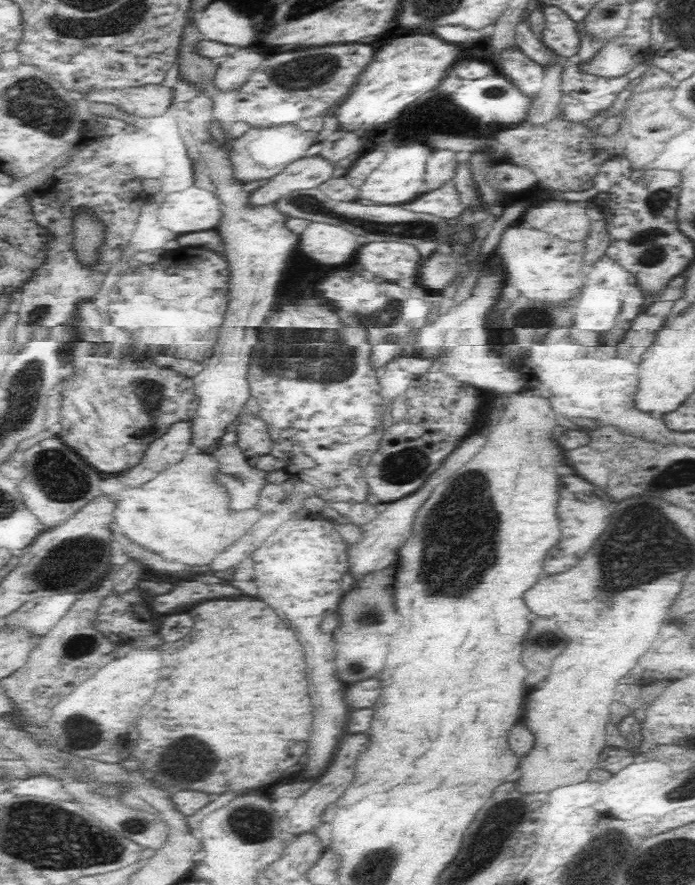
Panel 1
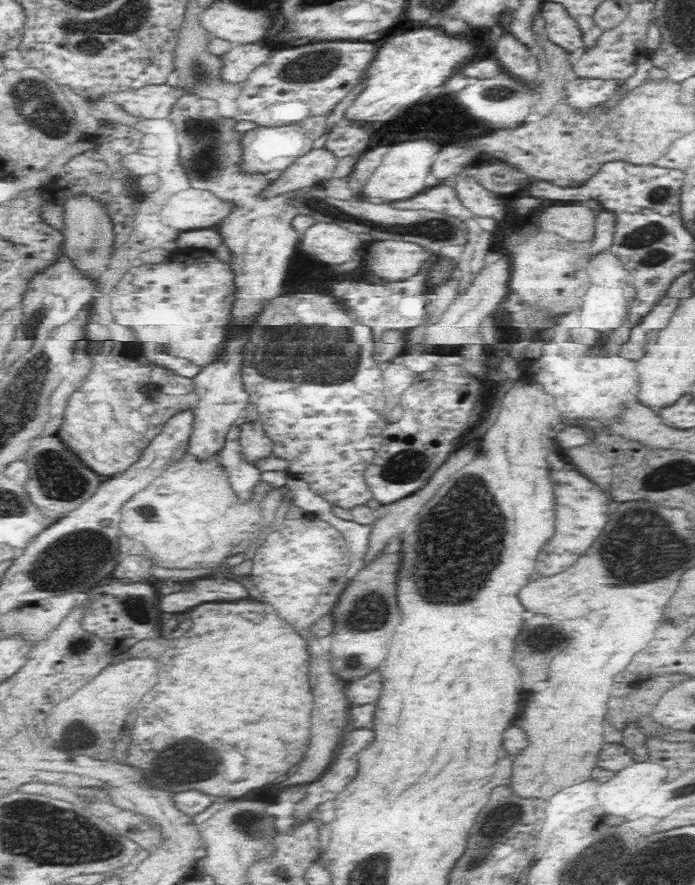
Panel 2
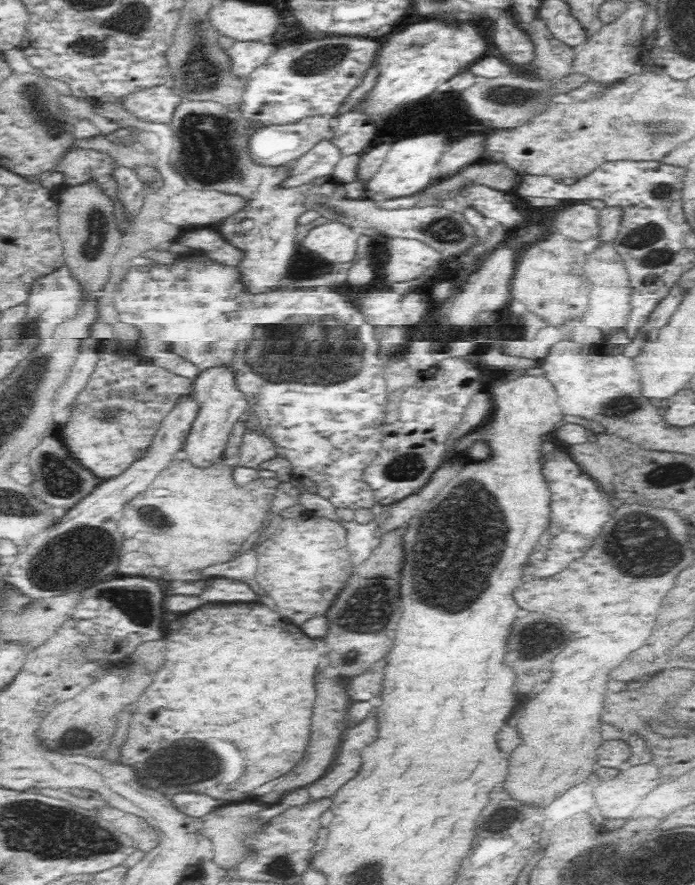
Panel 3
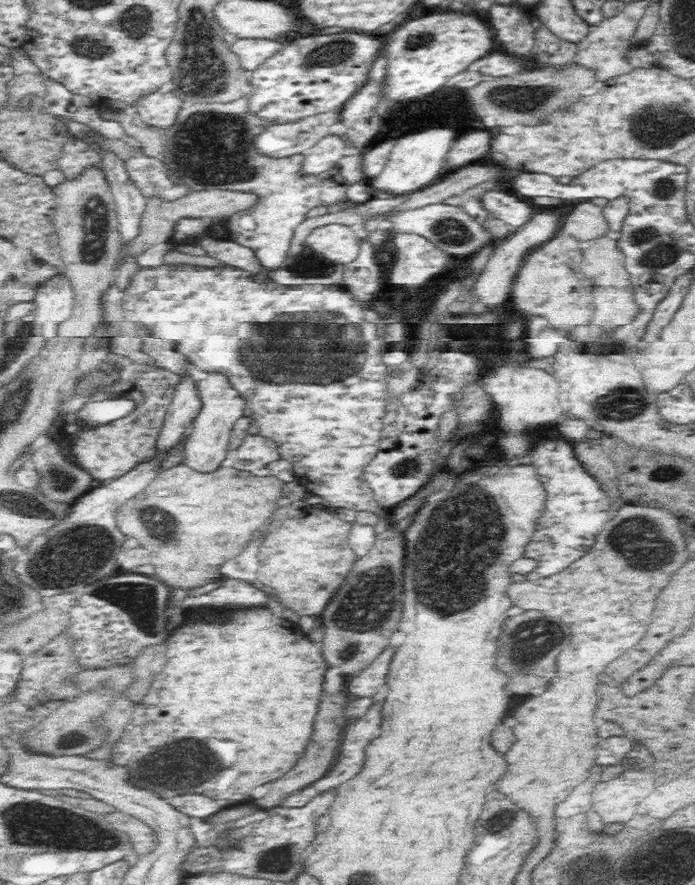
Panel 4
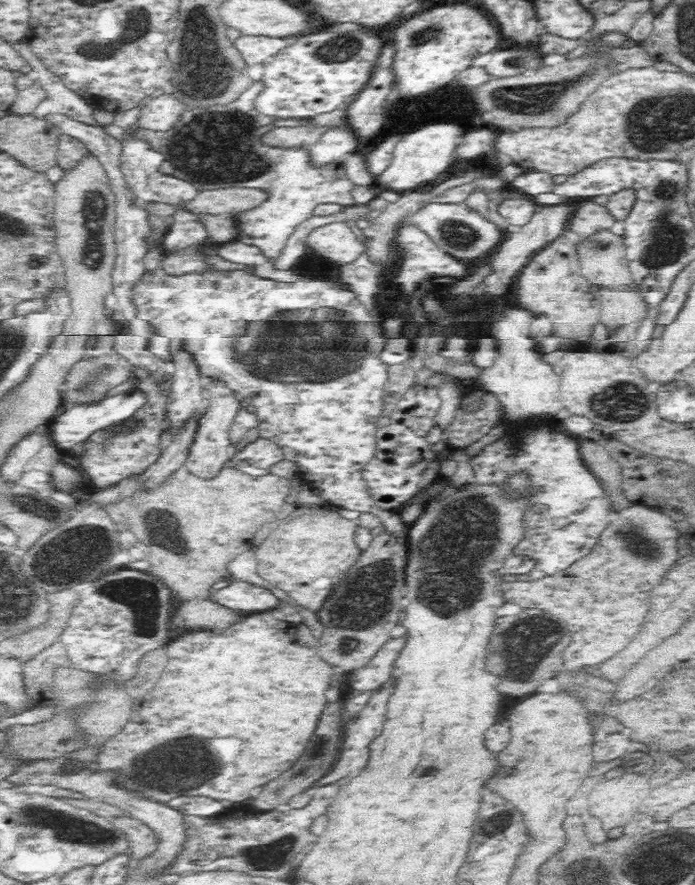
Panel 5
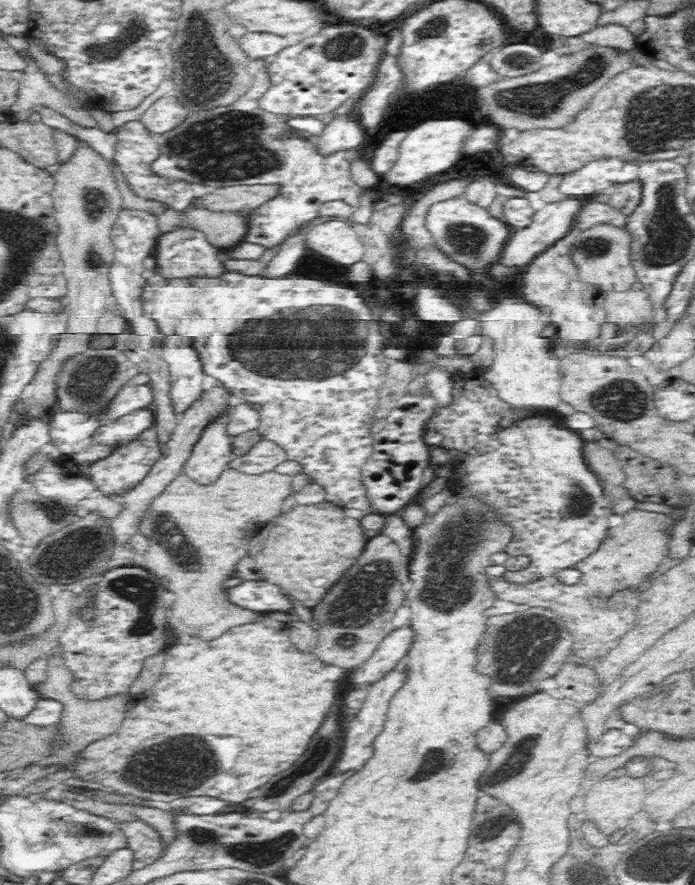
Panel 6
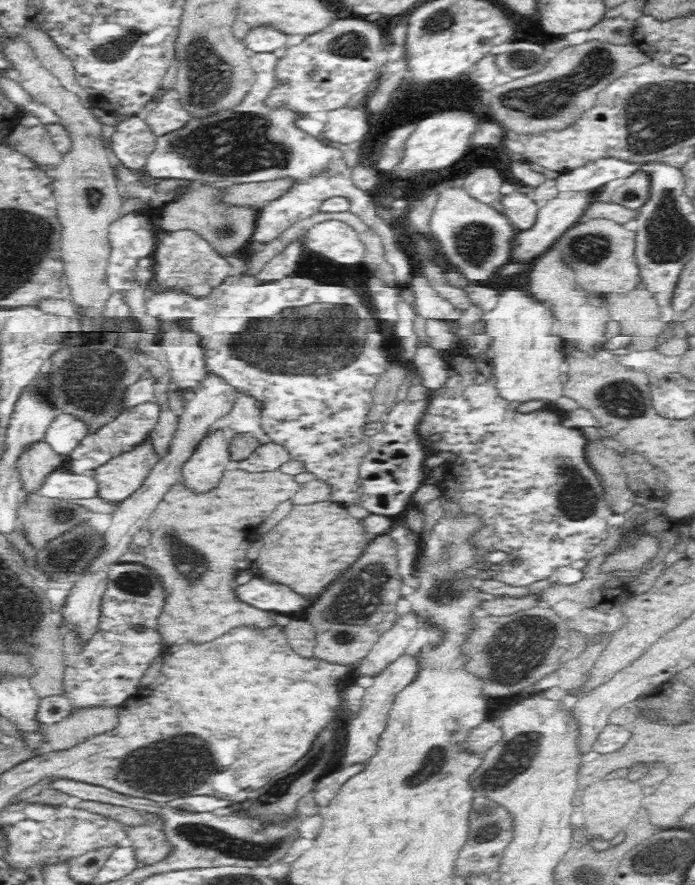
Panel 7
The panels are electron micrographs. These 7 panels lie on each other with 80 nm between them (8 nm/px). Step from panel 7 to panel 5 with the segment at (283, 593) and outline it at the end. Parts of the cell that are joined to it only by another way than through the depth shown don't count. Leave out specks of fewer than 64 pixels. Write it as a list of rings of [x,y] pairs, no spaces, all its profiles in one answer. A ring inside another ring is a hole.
[[[232,582],[226,588],[220,588],[218,592],[214,592],[210,598],[210,602],[226,606],[230,610],[244,610],[244,612],[254,612],[254,610],[270,610],[278,606],[278,598],[273,593],[263,587],[252,586],[246,582]]]

